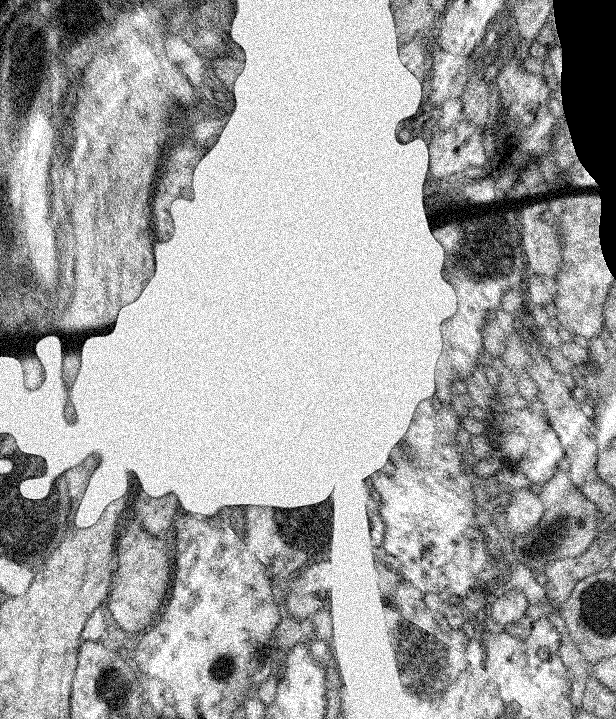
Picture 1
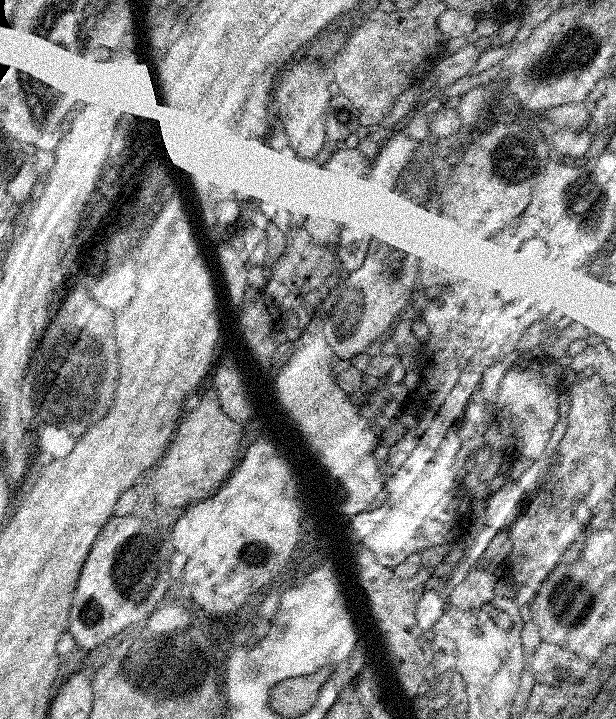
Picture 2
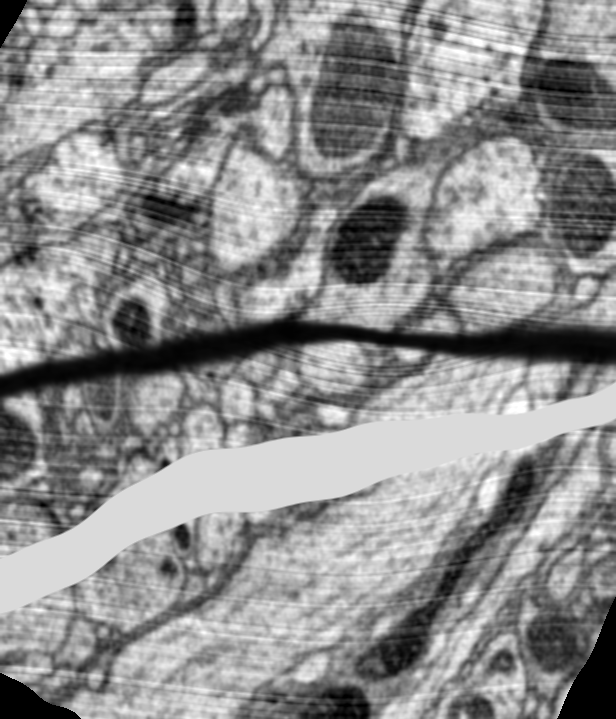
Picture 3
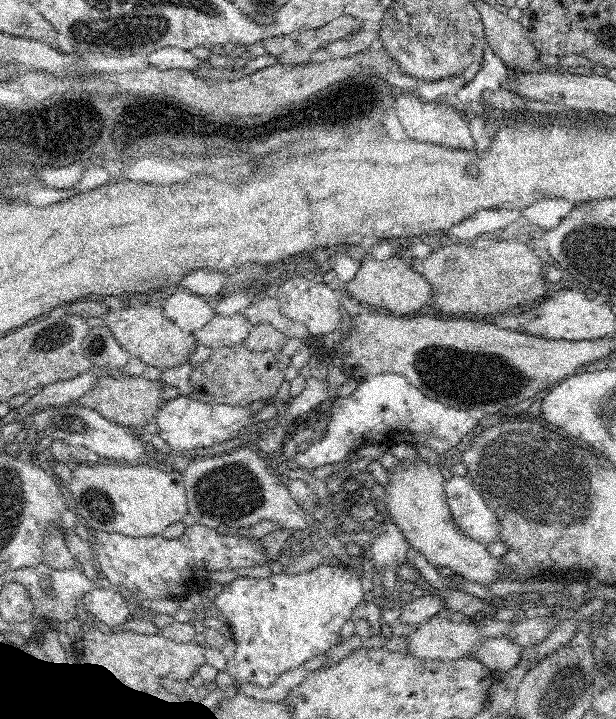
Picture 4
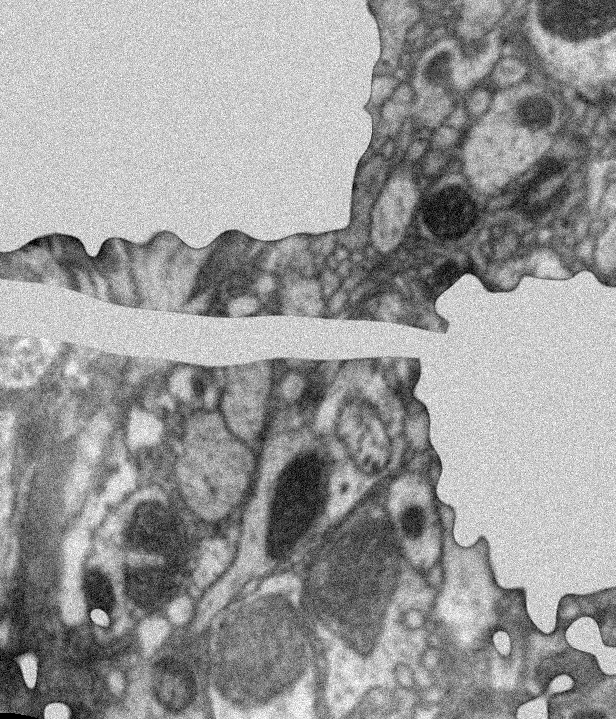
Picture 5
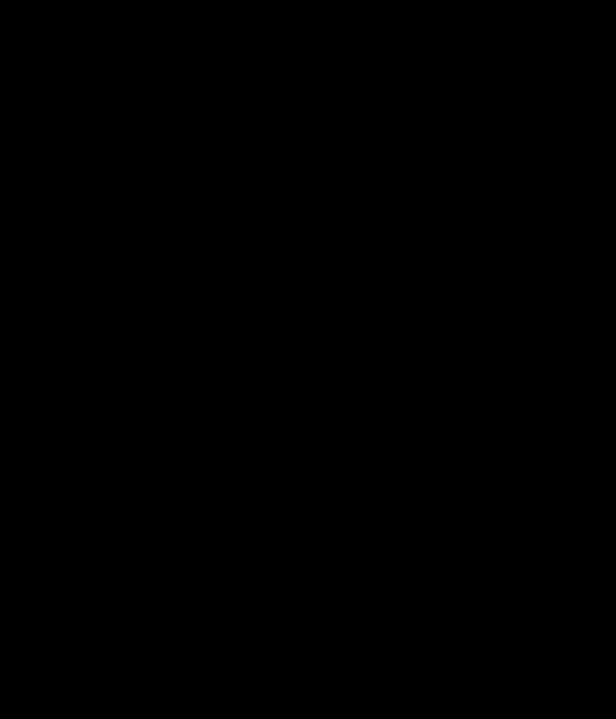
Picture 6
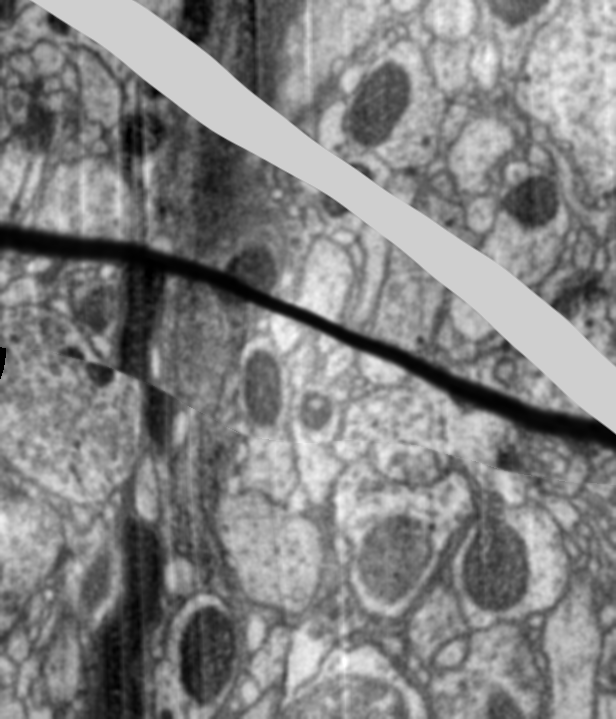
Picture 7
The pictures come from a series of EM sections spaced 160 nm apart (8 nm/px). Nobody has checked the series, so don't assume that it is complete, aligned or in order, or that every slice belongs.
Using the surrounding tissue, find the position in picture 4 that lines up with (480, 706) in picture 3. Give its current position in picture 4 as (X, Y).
(165, 15)

